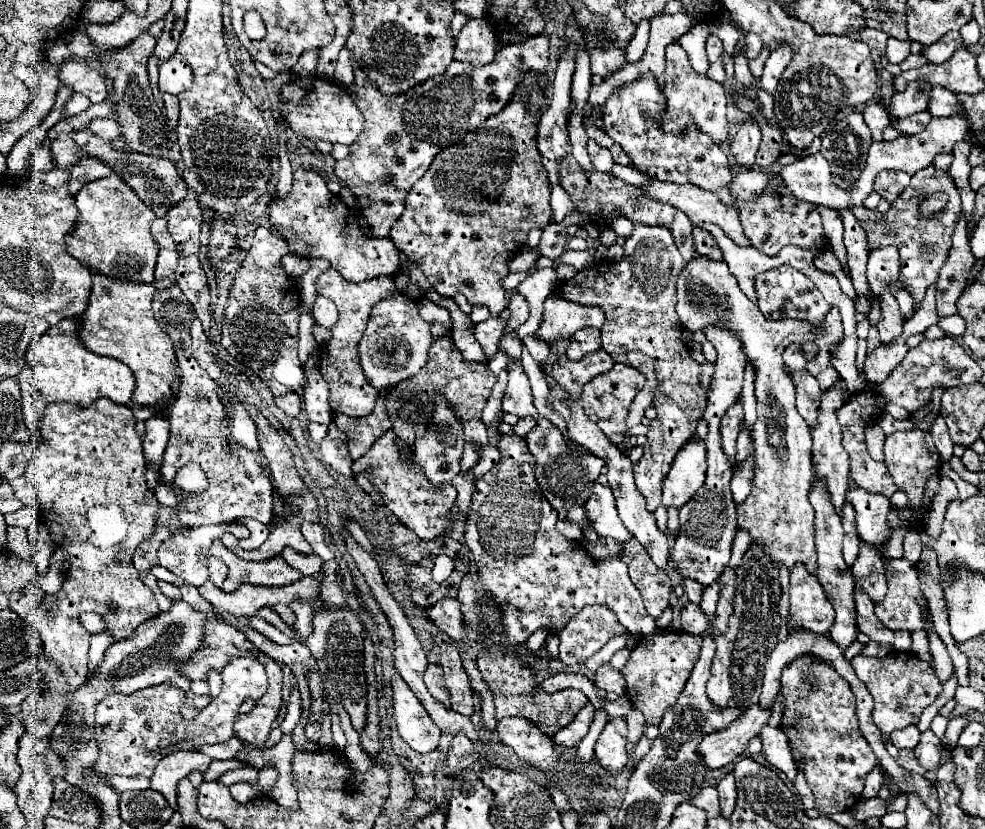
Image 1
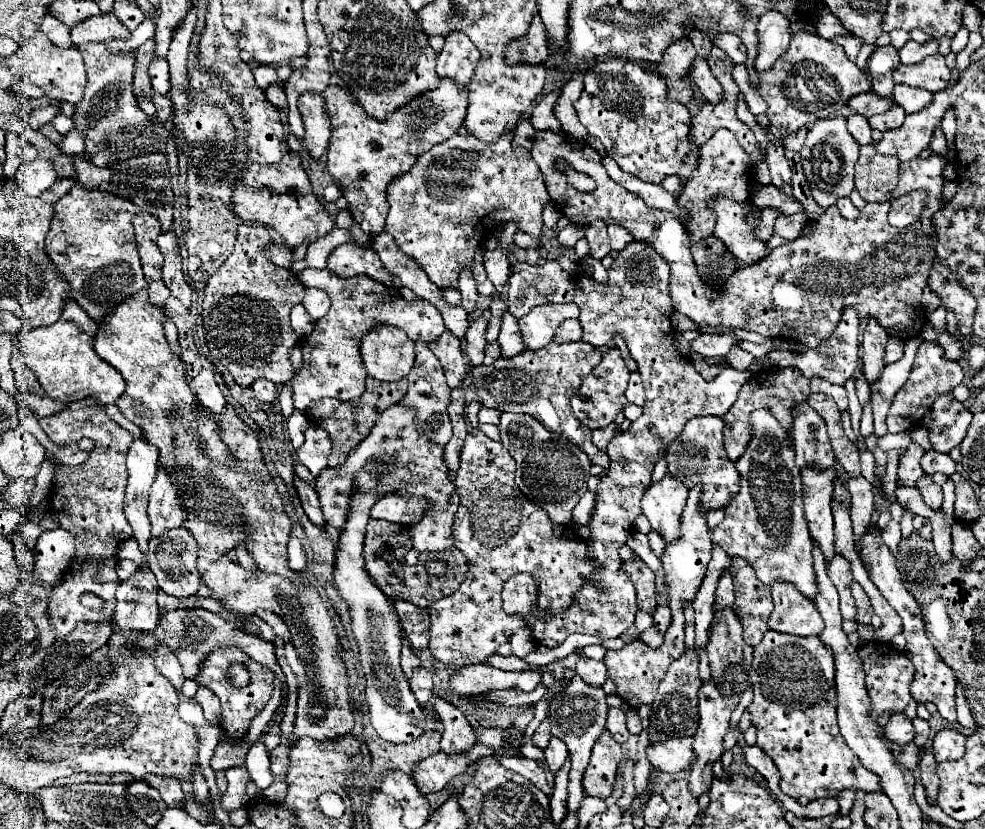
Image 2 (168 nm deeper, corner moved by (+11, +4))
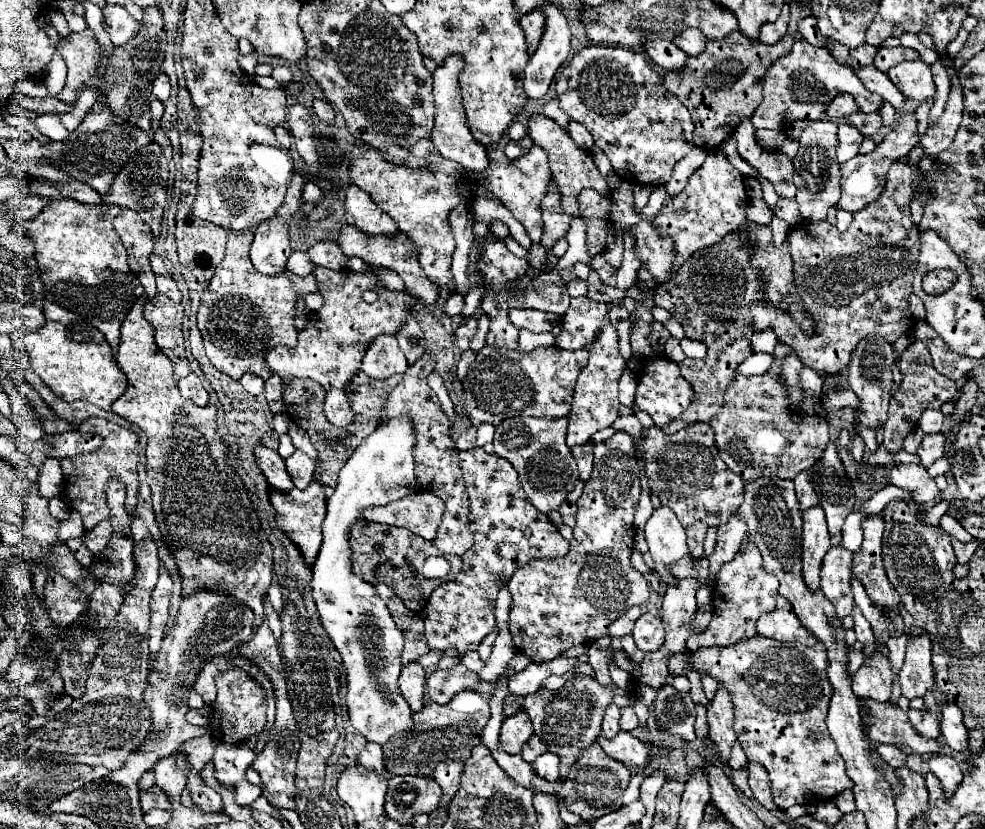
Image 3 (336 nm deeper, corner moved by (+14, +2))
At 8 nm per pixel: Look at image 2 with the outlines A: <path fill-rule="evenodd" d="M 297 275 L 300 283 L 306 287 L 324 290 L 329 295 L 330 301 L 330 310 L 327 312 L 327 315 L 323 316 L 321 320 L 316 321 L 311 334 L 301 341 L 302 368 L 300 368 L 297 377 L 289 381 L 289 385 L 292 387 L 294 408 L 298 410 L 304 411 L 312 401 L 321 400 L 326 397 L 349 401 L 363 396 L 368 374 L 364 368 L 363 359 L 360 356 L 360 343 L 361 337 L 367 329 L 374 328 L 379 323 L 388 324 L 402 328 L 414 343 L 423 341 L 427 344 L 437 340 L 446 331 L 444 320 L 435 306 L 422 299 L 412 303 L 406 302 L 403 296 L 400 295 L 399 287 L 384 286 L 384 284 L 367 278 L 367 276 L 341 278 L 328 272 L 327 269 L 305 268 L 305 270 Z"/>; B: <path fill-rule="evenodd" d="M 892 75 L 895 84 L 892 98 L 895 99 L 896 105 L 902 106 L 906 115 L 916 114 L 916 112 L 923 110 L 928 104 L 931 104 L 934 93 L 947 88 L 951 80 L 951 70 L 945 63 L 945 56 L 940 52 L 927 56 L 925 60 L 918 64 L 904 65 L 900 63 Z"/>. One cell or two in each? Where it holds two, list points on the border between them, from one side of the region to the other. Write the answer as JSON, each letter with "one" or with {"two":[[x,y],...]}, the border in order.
{"A":"one","B":{"two":[[895,85],[902,83],[919,86],[934,92]]}}

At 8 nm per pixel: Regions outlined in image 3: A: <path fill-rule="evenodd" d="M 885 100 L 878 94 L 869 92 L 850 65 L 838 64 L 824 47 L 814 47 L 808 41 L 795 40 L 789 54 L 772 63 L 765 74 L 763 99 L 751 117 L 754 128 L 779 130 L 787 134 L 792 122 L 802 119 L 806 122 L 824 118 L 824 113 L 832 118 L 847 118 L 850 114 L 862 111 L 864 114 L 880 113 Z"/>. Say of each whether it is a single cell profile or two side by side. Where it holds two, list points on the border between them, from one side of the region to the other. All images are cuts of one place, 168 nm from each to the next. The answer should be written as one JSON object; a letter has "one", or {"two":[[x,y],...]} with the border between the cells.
{"A":{"two":[[859,110],[853,97],[849,93],[843,92],[838,93],[827,104],[826,111]]}}

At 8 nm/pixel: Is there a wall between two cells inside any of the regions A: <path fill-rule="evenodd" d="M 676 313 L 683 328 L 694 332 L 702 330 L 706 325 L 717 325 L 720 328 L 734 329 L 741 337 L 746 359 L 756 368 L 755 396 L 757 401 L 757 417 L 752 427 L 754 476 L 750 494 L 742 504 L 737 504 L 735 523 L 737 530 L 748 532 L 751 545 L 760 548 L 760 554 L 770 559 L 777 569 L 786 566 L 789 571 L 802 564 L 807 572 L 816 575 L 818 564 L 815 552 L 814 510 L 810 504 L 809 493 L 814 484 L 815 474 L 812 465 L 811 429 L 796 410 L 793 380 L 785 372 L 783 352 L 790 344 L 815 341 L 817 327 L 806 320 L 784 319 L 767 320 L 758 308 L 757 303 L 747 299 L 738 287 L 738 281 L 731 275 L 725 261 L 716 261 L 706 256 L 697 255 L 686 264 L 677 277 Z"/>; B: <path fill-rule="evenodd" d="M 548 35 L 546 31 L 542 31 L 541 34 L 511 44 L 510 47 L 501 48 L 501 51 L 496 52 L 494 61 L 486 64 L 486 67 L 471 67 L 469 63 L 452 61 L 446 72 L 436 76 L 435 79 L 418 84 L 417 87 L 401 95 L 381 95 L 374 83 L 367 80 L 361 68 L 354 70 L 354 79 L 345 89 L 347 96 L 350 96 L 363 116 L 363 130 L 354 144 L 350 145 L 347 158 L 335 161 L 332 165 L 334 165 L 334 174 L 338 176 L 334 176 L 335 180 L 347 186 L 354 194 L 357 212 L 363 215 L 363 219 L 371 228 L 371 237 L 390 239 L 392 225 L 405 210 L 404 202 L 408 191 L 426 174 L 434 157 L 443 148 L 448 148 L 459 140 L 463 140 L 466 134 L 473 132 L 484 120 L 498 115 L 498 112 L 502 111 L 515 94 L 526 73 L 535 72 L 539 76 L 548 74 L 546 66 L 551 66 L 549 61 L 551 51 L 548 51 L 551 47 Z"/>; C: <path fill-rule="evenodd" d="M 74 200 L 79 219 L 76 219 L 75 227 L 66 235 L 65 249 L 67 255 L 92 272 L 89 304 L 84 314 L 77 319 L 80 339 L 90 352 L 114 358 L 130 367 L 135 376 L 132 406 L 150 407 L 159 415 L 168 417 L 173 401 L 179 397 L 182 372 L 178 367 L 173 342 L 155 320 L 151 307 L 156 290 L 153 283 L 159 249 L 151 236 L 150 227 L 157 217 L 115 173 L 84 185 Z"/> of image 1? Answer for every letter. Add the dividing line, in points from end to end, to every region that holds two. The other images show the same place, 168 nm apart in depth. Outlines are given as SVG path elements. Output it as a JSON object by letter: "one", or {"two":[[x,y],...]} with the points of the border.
{"A":"one","B":"one","C":{"two":[[92,272],[102,273],[110,278],[122,281],[152,284]]}}

